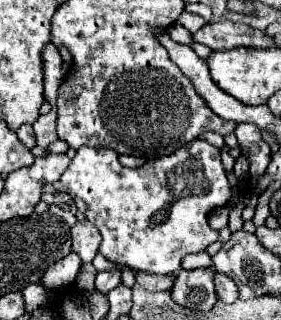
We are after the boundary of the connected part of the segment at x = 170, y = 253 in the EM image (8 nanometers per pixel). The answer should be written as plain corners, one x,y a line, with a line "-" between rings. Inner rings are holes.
201,139
187,143
173,155
147,161
139,169
123,167
115,151
85,145
77,149
77,155
71,159
71,165
65,169
59,181
63,187
67,187
67,191
81,197
89,205
85,217
103,235
99,253
117,265
131,267
133,271
147,271
147,273
175,273
185,255
205,251
209,243
217,241
217,231
209,227
207,217
213,209
223,207
229,201
233,189
225,179
225,169
221,165
221,151

